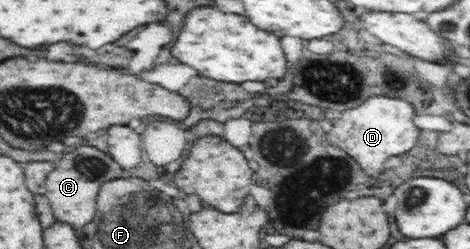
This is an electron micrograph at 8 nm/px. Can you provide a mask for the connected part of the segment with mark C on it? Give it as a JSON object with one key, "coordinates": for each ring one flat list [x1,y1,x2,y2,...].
{"coordinates":[[85,145,67,152,67,157,63,157,54,165,54,169,51,170,45,182,47,191,43,194,49,200,57,222,65,222,71,224,75,229,79,229,95,217,97,213,96,199,102,185,105,185,107,181,115,181,115,178,123,178,123,173,125,173,124,169,108,153,99,151,94,146]]}

